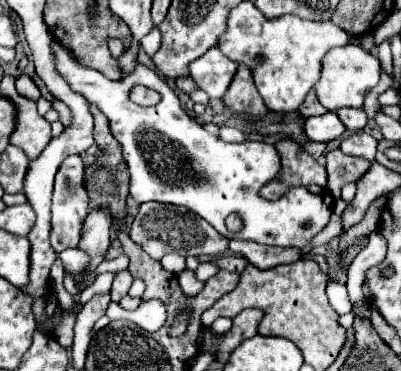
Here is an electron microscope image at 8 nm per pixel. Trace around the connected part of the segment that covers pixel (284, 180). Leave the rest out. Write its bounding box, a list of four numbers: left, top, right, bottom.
[261,140,327,200]

